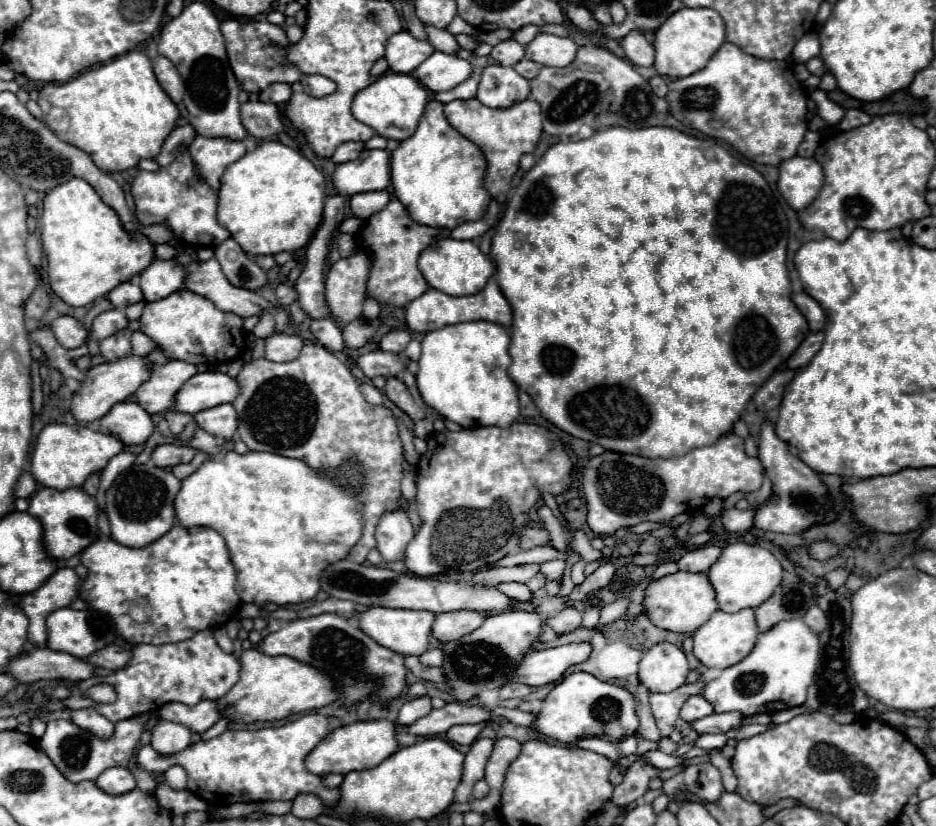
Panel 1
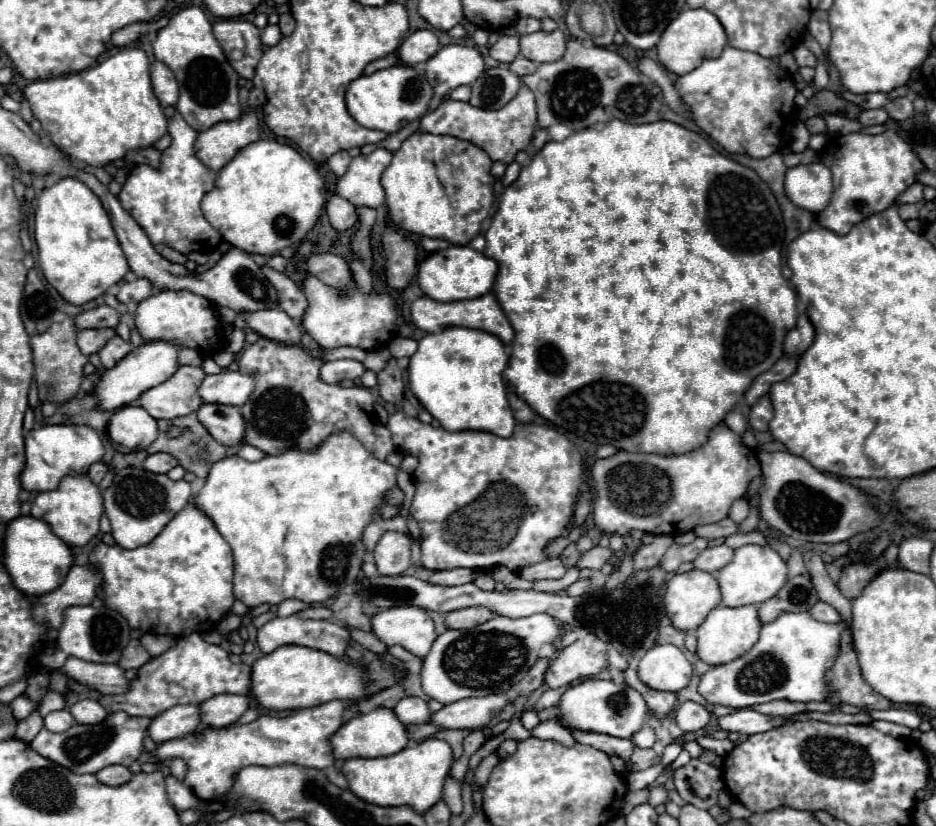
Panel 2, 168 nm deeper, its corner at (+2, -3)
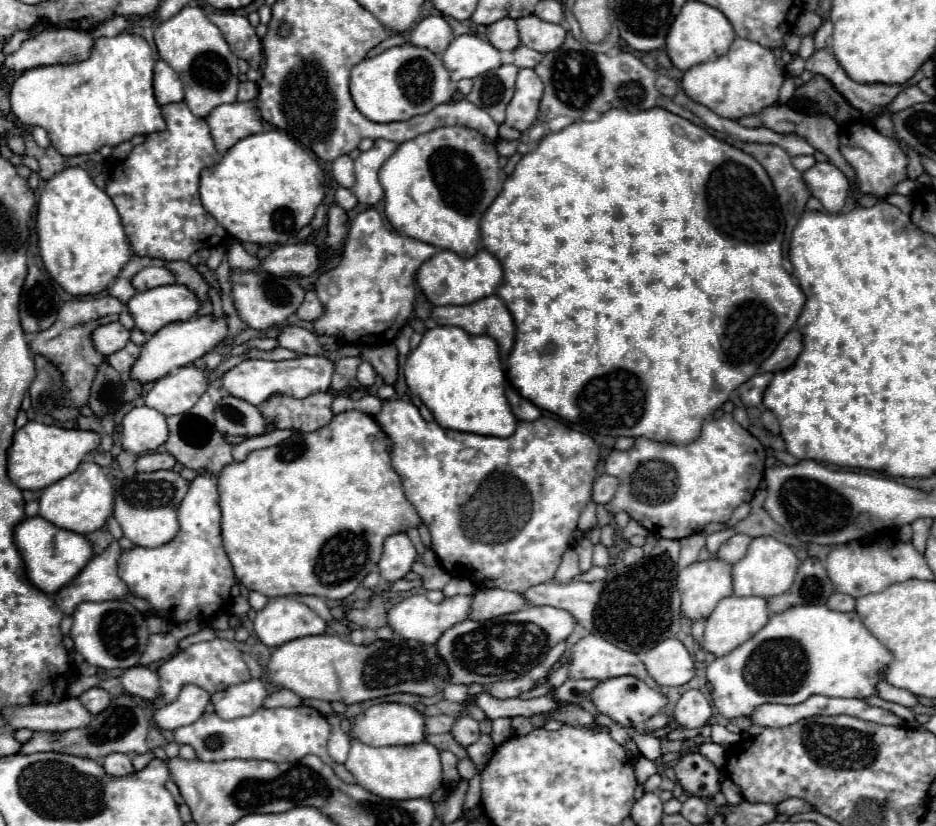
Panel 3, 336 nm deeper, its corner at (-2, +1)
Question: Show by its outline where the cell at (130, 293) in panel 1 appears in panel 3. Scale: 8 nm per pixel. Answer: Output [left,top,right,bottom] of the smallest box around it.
[131,266,175,290]

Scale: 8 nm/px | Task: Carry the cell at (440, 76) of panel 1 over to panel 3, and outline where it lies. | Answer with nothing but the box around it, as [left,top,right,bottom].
[441,34,501,80]

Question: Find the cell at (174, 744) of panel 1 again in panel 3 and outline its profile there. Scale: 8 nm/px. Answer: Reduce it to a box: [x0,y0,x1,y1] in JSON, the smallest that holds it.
[153,684,209,730]

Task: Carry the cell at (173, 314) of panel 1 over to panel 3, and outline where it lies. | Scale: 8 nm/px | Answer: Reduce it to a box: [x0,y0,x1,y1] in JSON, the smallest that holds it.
[127,284,199,334]

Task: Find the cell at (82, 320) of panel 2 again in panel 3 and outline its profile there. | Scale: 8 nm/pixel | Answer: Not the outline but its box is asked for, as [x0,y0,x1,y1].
[29,296,123,408]

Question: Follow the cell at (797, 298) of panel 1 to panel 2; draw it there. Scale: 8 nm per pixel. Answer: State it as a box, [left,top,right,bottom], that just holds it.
[785,312,815,354]

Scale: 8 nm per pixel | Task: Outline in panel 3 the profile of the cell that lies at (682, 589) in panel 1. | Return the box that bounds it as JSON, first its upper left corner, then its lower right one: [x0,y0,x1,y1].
[677,558,733,620]

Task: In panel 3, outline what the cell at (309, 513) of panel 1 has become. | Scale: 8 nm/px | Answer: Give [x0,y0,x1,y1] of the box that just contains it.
[217,410,421,602]

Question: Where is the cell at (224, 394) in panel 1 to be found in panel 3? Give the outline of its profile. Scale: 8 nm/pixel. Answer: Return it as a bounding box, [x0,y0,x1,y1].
[221,356,335,406]

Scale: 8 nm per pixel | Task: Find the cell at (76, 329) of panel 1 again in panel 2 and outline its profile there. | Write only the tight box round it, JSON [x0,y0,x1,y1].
[77,328,115,356]

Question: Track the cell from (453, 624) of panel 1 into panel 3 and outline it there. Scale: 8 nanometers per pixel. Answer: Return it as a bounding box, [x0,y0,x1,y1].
[469,588,529,622]

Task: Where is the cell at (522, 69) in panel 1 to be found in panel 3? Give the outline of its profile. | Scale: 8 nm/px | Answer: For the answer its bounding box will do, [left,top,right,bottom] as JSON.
[513,44,543,68]

